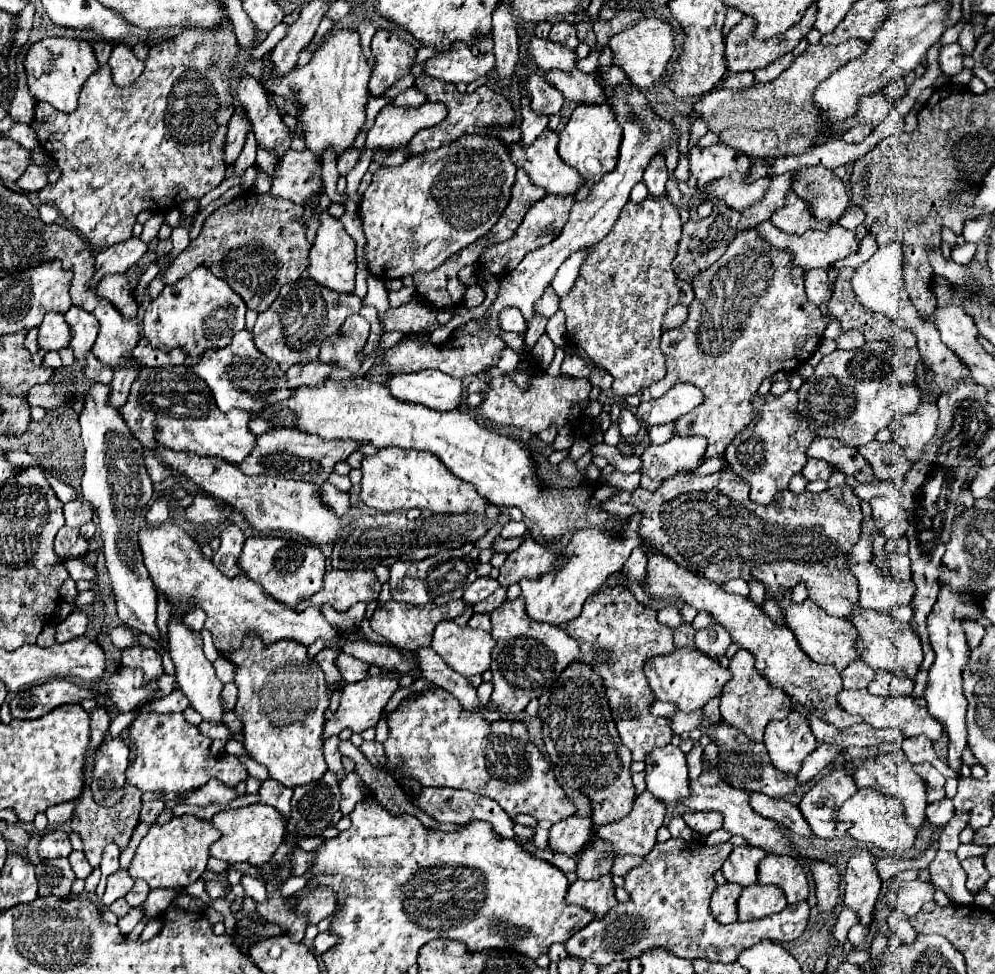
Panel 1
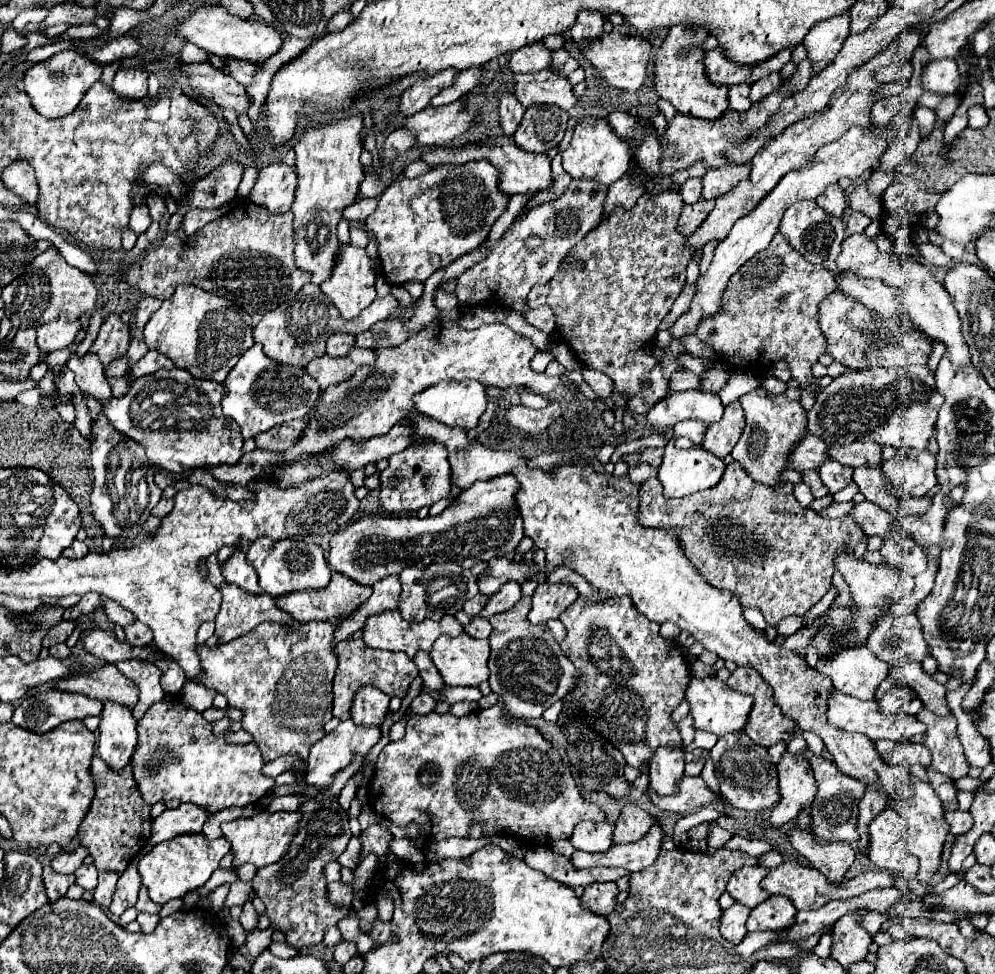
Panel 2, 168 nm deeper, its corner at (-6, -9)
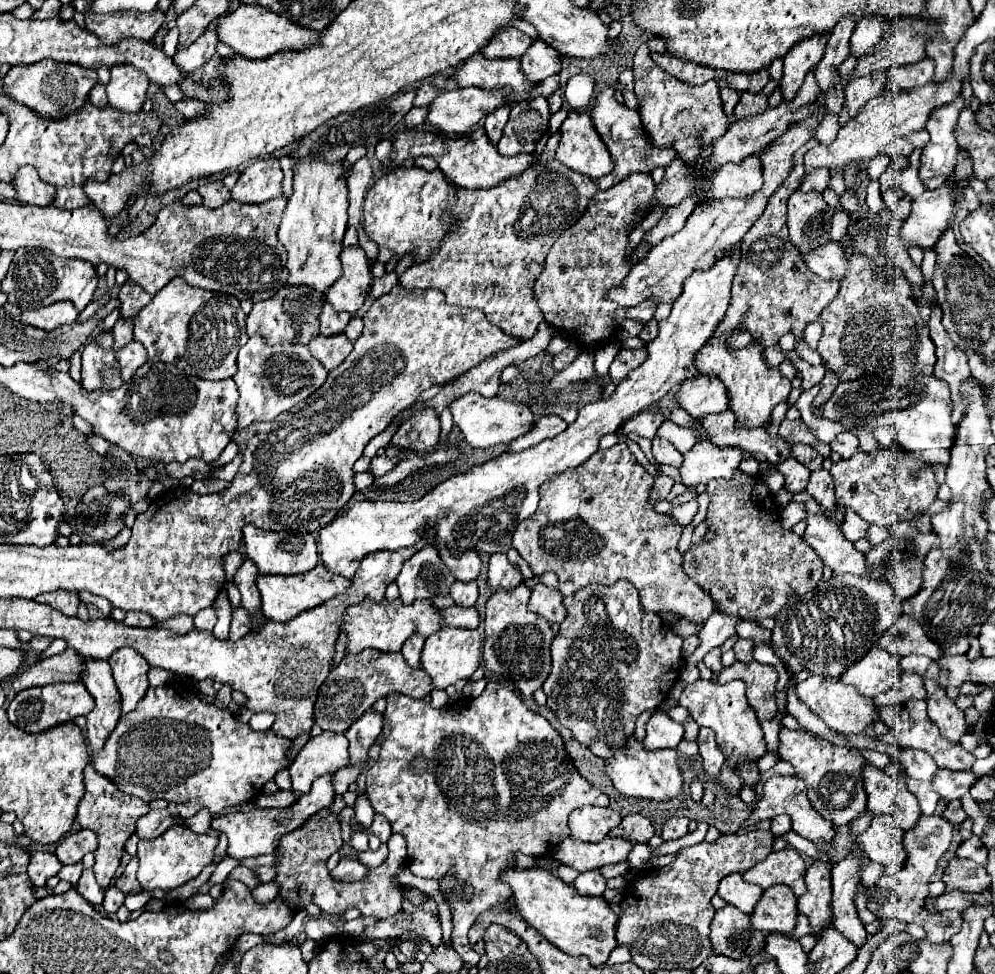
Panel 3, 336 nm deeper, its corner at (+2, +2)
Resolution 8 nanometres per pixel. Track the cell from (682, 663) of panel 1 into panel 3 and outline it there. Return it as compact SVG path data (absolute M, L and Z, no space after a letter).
M699 678L693 684L685 686L685 690L679 698L679 706L687 708L699 726L707 726L707 728L715 730L719 746L723 748L723 754L727 756L727 766L723 768L719 782L725 784L727 788L731 788L733 792L739 792L743 780L733 772L735 764L739 764L747 758L757 760L767 752L767 744L763 742L763 732L761 732L759 720L757 720L755 712L749 708L747 698L745 698L745 684L741 680L733 680L733 682L727 682L721 686L715 680Z

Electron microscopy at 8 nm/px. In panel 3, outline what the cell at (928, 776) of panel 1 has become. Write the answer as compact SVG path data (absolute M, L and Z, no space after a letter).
M939 768L935 772L935 780L931 782L935 792L941 796L941 800L949 802L949 800L955 800L955 798L961 798L963 794L969 792L969 786L977 780L979 776L971 770L961 770L961 772L955 772L955 770L945 770L945 768Z

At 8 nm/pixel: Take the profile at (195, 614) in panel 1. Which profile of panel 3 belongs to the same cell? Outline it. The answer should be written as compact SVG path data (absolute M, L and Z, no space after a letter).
M209 606L209 608L199 610L199 612L193 616L193 620L195 620L195 628L199 628L199 630L211 630L211 628L215 626L215 622L217 622L215 608Z

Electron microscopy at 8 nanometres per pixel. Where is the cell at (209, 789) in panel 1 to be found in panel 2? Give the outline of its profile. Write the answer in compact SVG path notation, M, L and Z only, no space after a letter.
M181 803L177 809L163 811L153 821L153 831L149 841L153 845L175 839L179 835L201 833L203 823L207 821L207 811L199 811L199 807L191 807L191 803Z

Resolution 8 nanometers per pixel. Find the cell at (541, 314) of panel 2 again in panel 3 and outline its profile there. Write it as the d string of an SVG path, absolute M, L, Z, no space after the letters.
M549 160L547 166L533 164L521 176L511 178L495 188L461 190L453 208L455 216L459 218L459 228L445 236L435 256L423 264L413 264L403 274L403 280L399 278L399 284L403 282L403 288L439 288L449 304L479 308L501 330L519 338L531 338L543 320L543 312L531 296L531 286L543 268L551 244L563 230L583 216L597 190L599 186L593 178L569 170L559 160Z

